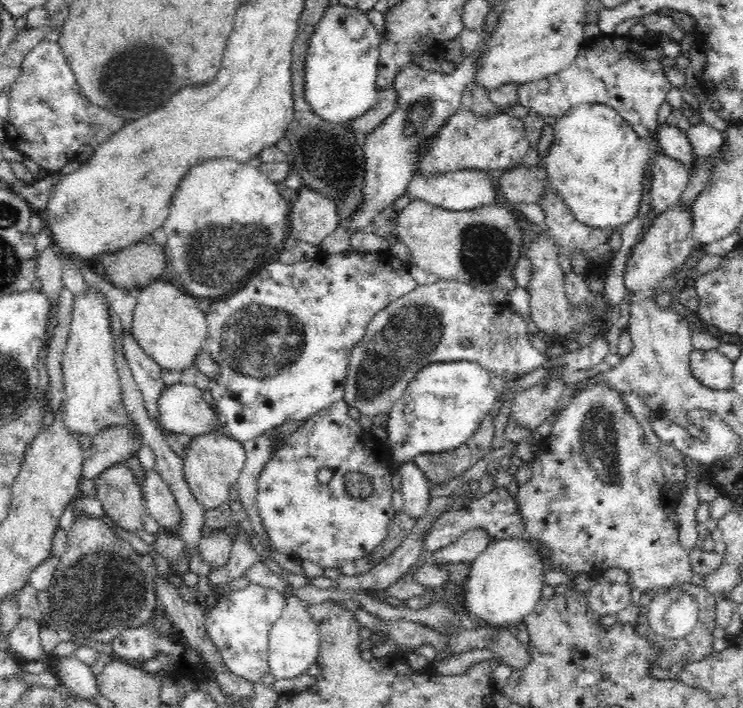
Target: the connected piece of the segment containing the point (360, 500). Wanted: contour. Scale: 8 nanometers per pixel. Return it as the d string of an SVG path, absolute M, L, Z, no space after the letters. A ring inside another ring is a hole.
M344 400L334 402L286 437L284 444L277 448L262 469L256 496L258 514L271 546L280 554L310 560L324 569L339 568L346 562L370 555L383 542L395 514L391 485L393 473L390 472L395 463L390 456L379 455L380 442L369 430L364 430L358 420L348 415L348 409ZM321 468L333 470L332 478L326 484L318 480Z

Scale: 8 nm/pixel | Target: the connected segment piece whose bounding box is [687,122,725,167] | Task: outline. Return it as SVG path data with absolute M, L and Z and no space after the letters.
M695 122L687 130L687 135L695 155L693 167L706 160L716 150L721 150L725 139L722 132L704 122Z

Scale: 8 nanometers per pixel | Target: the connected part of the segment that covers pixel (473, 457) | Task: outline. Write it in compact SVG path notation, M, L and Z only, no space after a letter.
M494 413L486 416L480 428L468 438L467 443L453 451L422 454L413 458L430 485L435 486L442 482L445 484L452 478L460 476L490 452L495 432L494 419Z

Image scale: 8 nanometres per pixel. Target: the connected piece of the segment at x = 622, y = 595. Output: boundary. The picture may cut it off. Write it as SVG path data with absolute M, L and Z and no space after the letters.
M597 583L586 593L588 608L601 616L615 615L630 604L631 591L627 584Z

